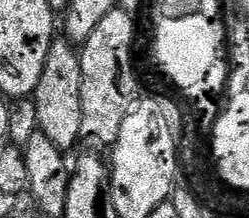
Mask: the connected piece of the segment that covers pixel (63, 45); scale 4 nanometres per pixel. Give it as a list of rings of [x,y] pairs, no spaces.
[[[66,38],[51,41],[49,54],[45,58],[45,70],[41,70],[41,82],[33,94],[39,130],[64,154],[81,140],[81,62],[76,45]]]

